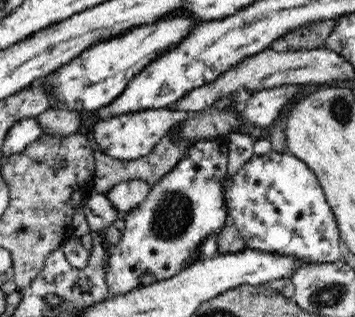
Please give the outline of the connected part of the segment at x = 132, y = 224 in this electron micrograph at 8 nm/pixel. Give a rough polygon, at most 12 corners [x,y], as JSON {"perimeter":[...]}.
{"perimeter":[[193,143],[125,214],[113,295],[188,267],[229,223],[228,146]]}

